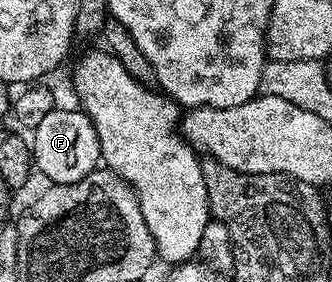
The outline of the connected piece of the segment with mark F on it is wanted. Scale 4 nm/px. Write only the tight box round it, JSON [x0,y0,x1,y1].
[32,110,102,184]

